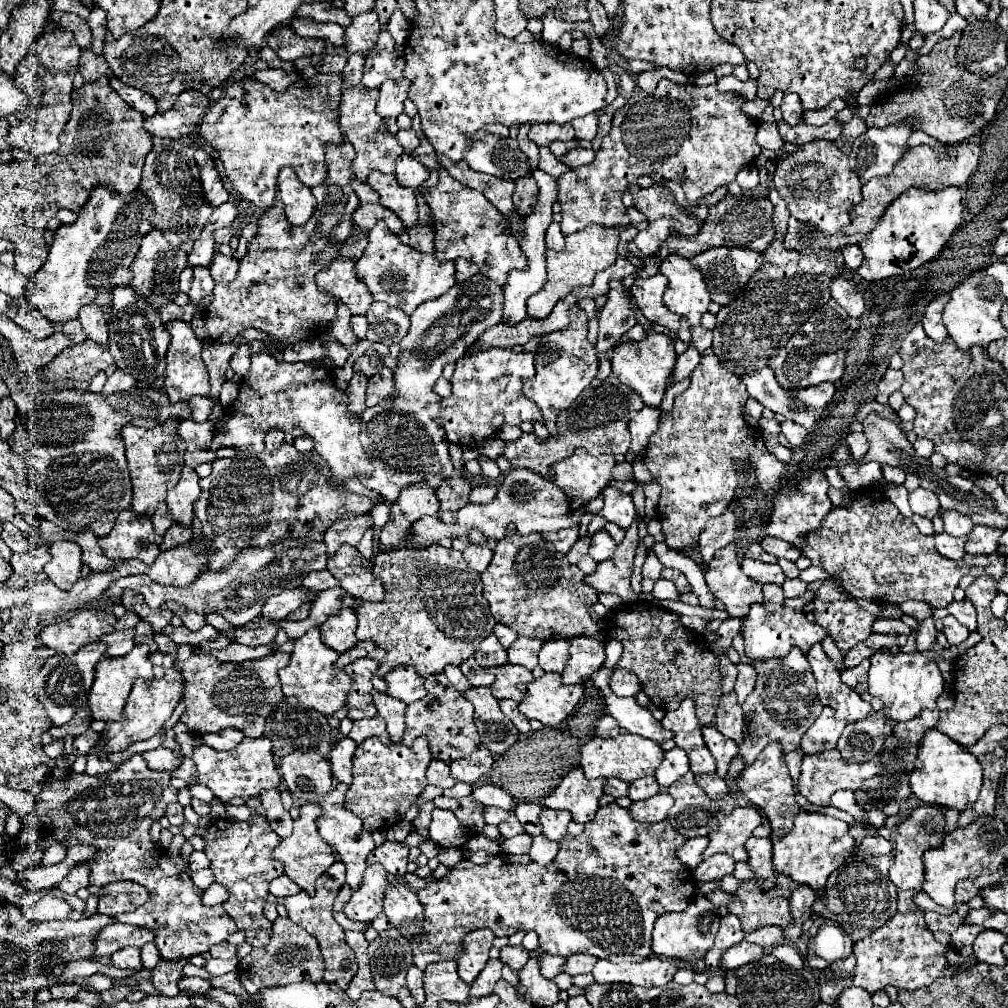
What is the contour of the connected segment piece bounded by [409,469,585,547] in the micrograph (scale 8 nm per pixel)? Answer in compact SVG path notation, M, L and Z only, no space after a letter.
M511 469L509 473L505 473L501 487L497 489L497 495L491 503L485 505L465 505L463 509L459 509L455 513L455 521L453 523L443 523L437 517L423 517L417 523L411 525L411 537L415 541L415 545L419 547L429 547L433 543L437 543L443 537L449 539L457 539L463 535L469 535L471 531L479 531L483 533L487 539L497 539L501 535L505 535L505 529L509 523L515 523L519 533L529 535L529 533L547 533L547 531L559 531L563 527L571 527L571 525L579 525L581 517L583 517L585 509L577 509L573 511L569 507L569 501L563 493L557 491L555 483L549 479L543 479L541 475L535 475L533 471L527 469Z

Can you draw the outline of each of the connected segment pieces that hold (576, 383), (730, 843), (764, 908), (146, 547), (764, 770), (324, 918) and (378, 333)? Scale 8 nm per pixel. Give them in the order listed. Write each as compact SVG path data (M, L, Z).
M575 305L571 309L571 325L563 331L543 335L535 349L537 375L527 383L525 395L531 401L535 401L535 405L541 409L543 421L551 435L557 433L557 425L555 425L557 415L561 411L569 409L569 405L581 395L581 391L585 391L589 387L589 383L597 375L599 361L595 355L595 345L591 345L587 339L587 331L589 331L587 325L589 325L589 319L587 319L585 311L579 305Z
M737 807L731 815L719 815L719 827L711 831L709 847L703 857L715 853L727 853L735 861L747 861L745 841L753 835L753 829L761 825L761 815L755 807Z
M741 881L739 889L735 891L735 899L727 905L727 909L741 919L745 933L765 925L785 927L787 921L791 921L789 901L757 891L755 881Z
M121 511L109 535L99 539L99 545L109 559L139 559L151 565L161 553L153 541L155 531L151 519L137 517L133 511Z
M769 743L761 753L759 757L755 759L753 765L745 767L739 777L735 779L739 791L743 797L747 797L749 803L753 803L755 807L759 807L769 823L771 823L771 829L773 829L773 835L771 839L781 839L783 835L787 835L793 827L793 819L795 815L801 811L801 807L797 805L795 801L795 789L793 789L793 781L789 777L789 771L787 771L787 765L785 765L785 757L781 753L781 747L777 743Z
M323 877L323 883L319 883L321 887L317 889L317 895L315 897L309 897L305 891L297 893L297 895L291 895L285 899L285 907L289 911L289 919L293 923L297 923L299 927L307 929L319 943L319 949L321 949L321 955L323 955L323 961L325 961L325 981L327 983L333 983L337 987L349 987L353 975L357 973L357 957L353 953L353 949L345 943L345 933L343 929L339 927L339 923L333 919L333 899L337 895L337 887L339 881L327 881L325 883L325 877Z
M373 303L365 317L369 321L367 339L373 343L399 343L409 331L409 317L387 303Z

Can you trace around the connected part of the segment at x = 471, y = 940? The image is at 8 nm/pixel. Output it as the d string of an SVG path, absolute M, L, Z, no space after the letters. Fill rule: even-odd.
M477 929L463 937L463 955L457 957L457 973L465 983L473 983L473 979L479 975L479 971L485 967L489 959L489 949L493 945L493 931Z

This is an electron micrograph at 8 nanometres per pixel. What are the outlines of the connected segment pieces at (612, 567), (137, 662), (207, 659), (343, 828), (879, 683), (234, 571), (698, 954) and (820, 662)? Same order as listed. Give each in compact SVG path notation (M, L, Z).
M629 527L625 539L617 545L613 557L597 563L597 569L591 575L585 575L583 583L593 587L597 593L615 593L625 603L637 601L639 597L635 597L635 591L631 591L631 571L633 571L637 541L639 541L637 531Z
M135 645L127 655L111 657L103 655L97 663L95 681L89 691L89 709L93 719L101 721L117 721L123 719L123 705L127 701L127 695L131 693L131 685L135 679L153 679L153 665L149 661L149 647L147 645Z
M281 651L243 663L223 663L209 653L193 653L187 661L181 663L187 685L183 695L185 711L179 721L185 723L195 735L215 733L223 727L235 727L247 737L261 737L265 717L273 709L273 705L283 699L277 671L287 663L289 653Z
M335 789L323 795L323 799L319 799L323 813L321 817L317 817L317 829L319 829L319 835L335 849L339 859L347 865L347 883L351 885L351 889L359 889L363 883L363 873L367 869L367 863L365 863L367 855L375 849L375 843L373 843L371 833L363 829L363 821L343 807L345 791L347 789Z
M889 651L875 653L871 657L869 669L869 693L883 701L885 719L893 723L911 721L921 715L925 709L935 709L937 697L945 691L941 671L935 661L929 661L923 653L899 653L889 655Z
M281 539L273 545L263 547L263 549L239 551L227 567L223 567L219 571L207 569L191 587L185 587L185 589L183 587L181 589L179 587L163 587L163 585L147 579L147 575L131 575L131 577L123 577L123 579L117 579L115 583L111 583L107 587L107 591L103 591L97 599L77 601L73 605L65 605L61 609L61 613L97 607L97 605L103 607L107 601L119 599L125 589L133 589L145 597L145 603L149 607L161 607L165 601L175 601L191 611L201 613L201 615L219 613L231 625L241 627L261 613L265 601L271 595L279 595L285 589L291 589L291 583L301 583L301 579L307 575L307 567L309 569L323 567L323 541L317 543L317 541L307 541L307 539Z
M693 897L685 911L667 913L659 917L653 929L653 953L659 957L675 959L675 961L685 961L689 965L701 959L709 951L709 947L713 945L717 927L719 927L717 907L705 897Z
M821 645L811 647L807 653L807 659L813 669L813 677L817 681L819 699L823 705L829 705L835 709L835 717L847 723L855 723L859 719L865 719L871 713L871 705L865 703L851 687L847 687L841 677L839 669L831 663L831 659L825 655Z

